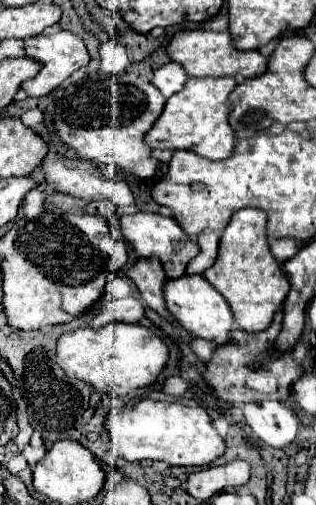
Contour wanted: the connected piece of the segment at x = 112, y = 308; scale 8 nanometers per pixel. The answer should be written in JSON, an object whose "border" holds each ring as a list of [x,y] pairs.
{"border":[[[129,296],[129,298],[107,302],[101,308],[101,312],[89,322],[89,326],[91,328],[101,328],[101,326],[111,324],[111,322],[129,322],[129,324],[135,324],[141,318],[143,318],[143,304],[141,304],[141,300]]]}

